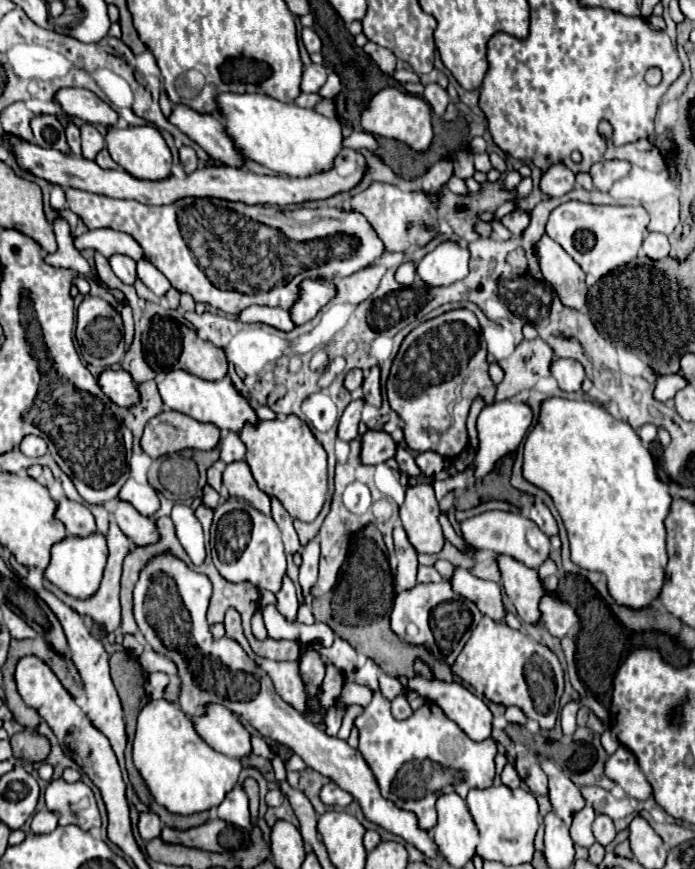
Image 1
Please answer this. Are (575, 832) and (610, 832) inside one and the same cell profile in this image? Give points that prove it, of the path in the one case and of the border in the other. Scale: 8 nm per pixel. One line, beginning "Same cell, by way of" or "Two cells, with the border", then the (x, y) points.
Two cells, with the border (596, 842), (596, 838), (594, 837), (592, 831), (592, 825), (594, 819), (596, 819), (597, 814)

